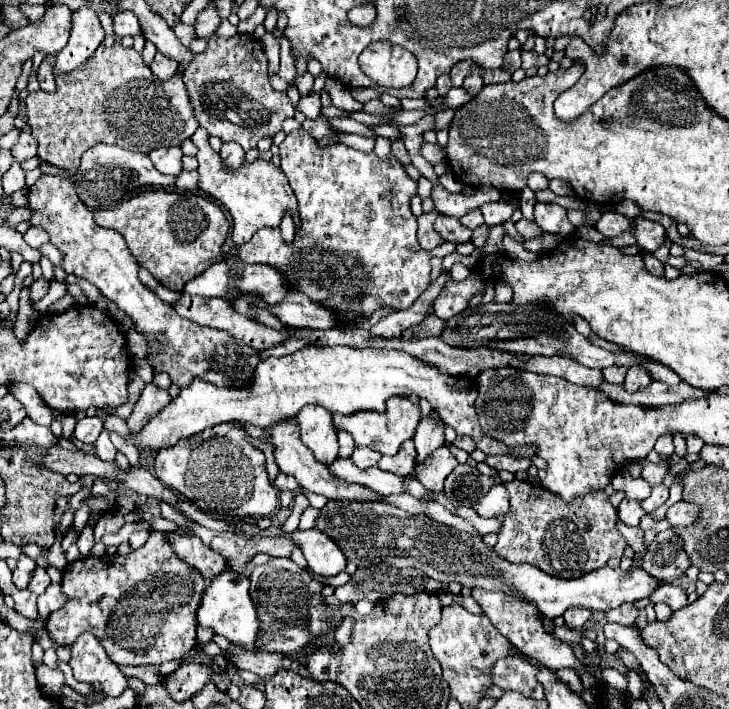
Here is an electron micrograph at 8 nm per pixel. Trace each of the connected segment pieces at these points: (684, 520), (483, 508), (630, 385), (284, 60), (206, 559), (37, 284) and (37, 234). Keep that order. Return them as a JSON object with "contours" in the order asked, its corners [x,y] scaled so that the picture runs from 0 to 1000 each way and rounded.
{"contours":[[[[934,705],[915,719],[912,731],[918,733],[920,742],[945,742],[951,733],[956,733],[956,725],[959,725],[959,719],[951,711]]],[[[693,683],[676,685],[676,691],[671,691],[671,697],[663,702],[663,708],[657,708],[652,714],[652,719],[663,731],[690,728],[698,719],[698,697],[695,697]]],[[[866,519],[860,525],[860,533],[857,533],[855,542],[857,542],[857,550],[874,553],[874,550],[882,550],[882,547],[888,547],[893,542],[893,530],[879,519]]],[[[385,51],[385,93],[383,93],[383,107],[394,116],[402,116],[407,99],[405,99],[405,79],[402,79],[402,68],[399,59]]],[[[229,750],[229,764],[240,776],[240,781],[267,801],[281,818],[303,810],[309,804],[309,787],[281,770],[267,753],[248,753],[248,750]]],[[[62,389],[51,392],[51,395],[43,401],[43,423],[45,423],[45,426],[56,423],[56,420],[64,415],[67,403],[70,403],[70,395],[64,395]]],[[[43,319],[34,330],[32,339],[43,347],[43,350],[56,350],[59,344],[67,341],[67,327],[59,319]]]]}

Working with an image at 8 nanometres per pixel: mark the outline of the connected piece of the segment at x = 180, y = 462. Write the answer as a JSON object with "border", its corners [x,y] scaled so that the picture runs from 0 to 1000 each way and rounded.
{"border":[[[331,595],[298,598],[289,606],[247,621],[213,643],[213,671],[232,688],[240,688],[278,722],[303,731],[353,731],[372,728],[383,711],[380,688],[369,680],[364,663],[364,640],[339,621]]]}

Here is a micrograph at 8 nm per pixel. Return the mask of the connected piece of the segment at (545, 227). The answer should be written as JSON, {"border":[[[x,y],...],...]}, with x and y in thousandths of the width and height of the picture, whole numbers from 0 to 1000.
{"border":[[[737,288],[734,313],[745,327],[764,330],[764,288]]]}

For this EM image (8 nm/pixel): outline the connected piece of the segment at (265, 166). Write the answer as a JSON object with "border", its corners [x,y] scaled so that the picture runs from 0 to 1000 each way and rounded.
{"border":[[[270,181],[267,189],[262,192],[262,200],[273,209],[270,214],[270,226],[273,226],[273,262],[289,274],[292,279],[298,279],[303,288],[311,291],[311,296],[320,305],[320,341],[325,347],[336,344],[344,339],[344,333],[355,324],[355,322],[380,322],[385,307],[391,302],[402,305],[405,313],[405,327],[410,327],[410,293],[407,293],[407,279],[399,268],[399,262],[394,260],[391,245],[374,234],[366,226],[350,226],[347,231],[336,231],[336,237],[328,240],[311,240],[300,223],[300,217],[287,206],[287,186],[281,186],[281,181]]]}

